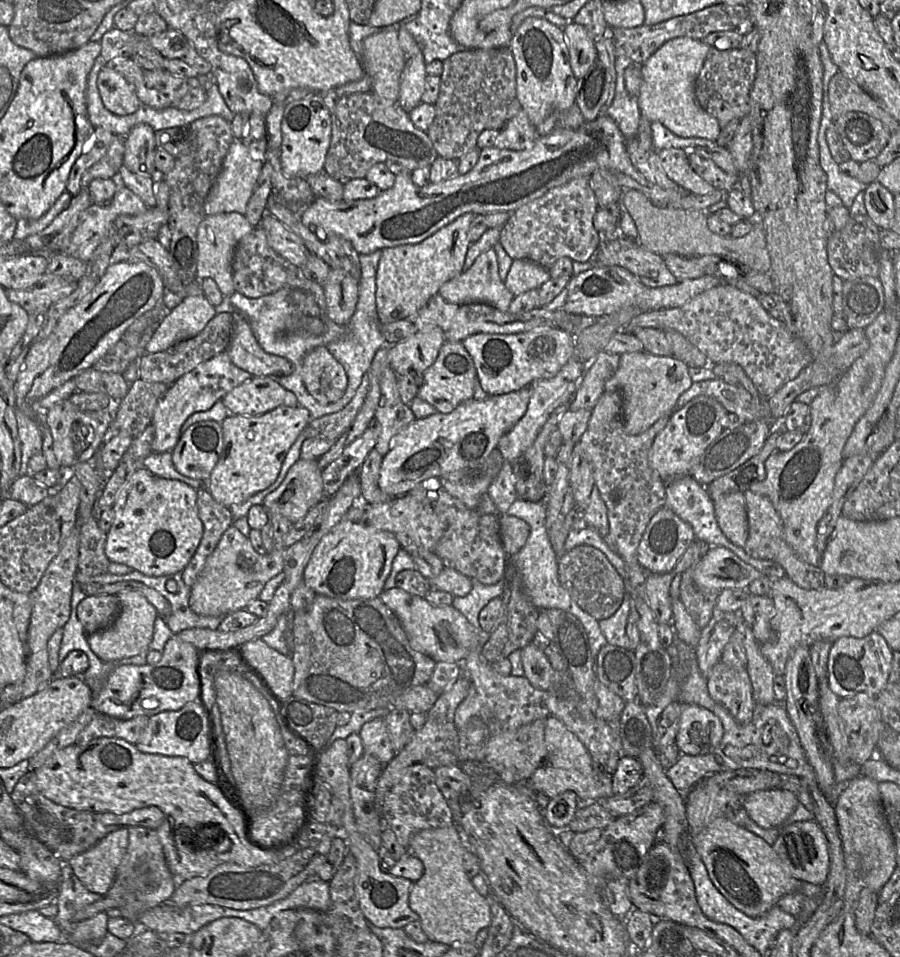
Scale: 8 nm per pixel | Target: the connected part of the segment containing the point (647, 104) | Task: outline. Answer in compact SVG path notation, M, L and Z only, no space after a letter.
M677 37L665 42L641 64L642 85L637 102L643 118L662 123L682 138L717 140L722 130L718 120L698 105L694 95L695 80L710 48L702 40Z

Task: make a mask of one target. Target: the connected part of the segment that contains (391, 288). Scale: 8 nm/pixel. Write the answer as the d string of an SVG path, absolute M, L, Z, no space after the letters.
M468 212L417 244L387 247L376 272L375 303L380 325L408 318L417 313L440 287L463 271L471 245L468 231L475 214Z

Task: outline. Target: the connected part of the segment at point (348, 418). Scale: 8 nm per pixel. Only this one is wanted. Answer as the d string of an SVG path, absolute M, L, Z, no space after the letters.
M368 372L363 376L351 401L340 411L312 419L305 427L305 438L336 441L349 428L362 407L370 386Z

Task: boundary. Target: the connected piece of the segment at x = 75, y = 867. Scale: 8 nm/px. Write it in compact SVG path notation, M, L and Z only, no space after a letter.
M121 828L106 835L89 850L63 863L71 866L73 873L90 892L103 896L116 878L128 842L128 828Z

